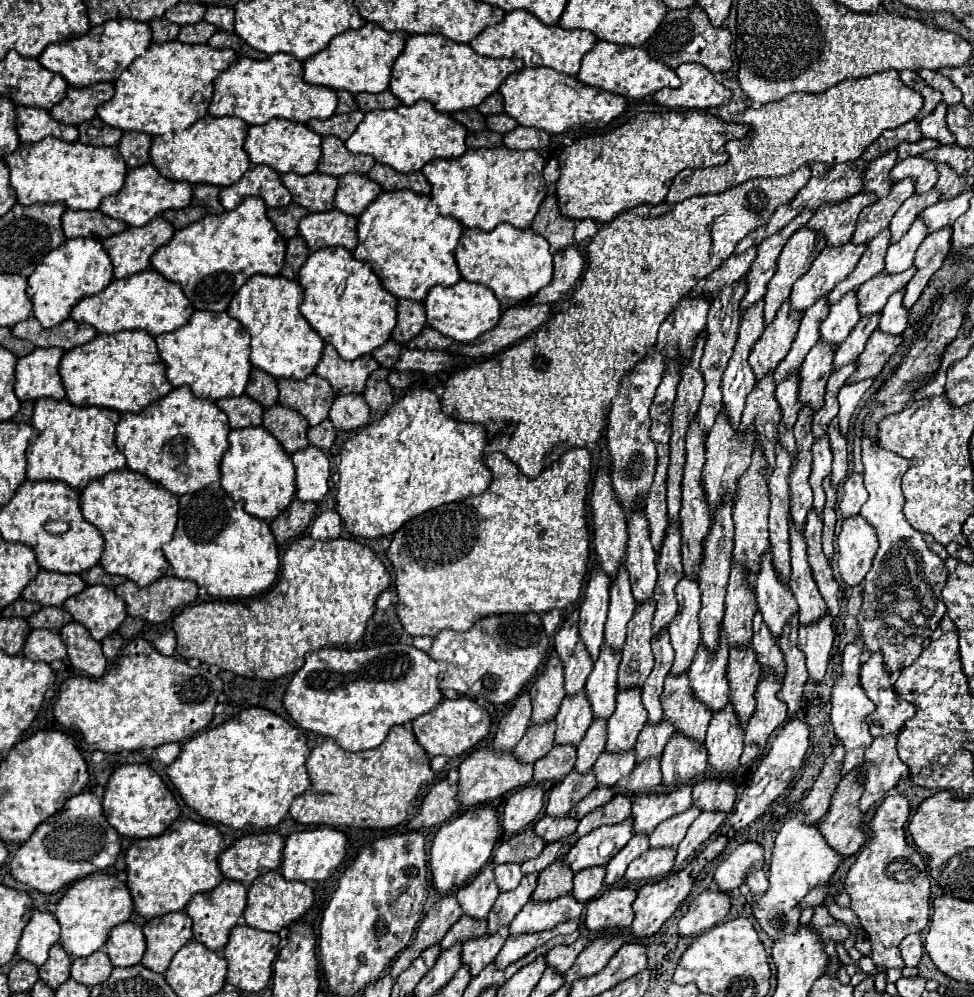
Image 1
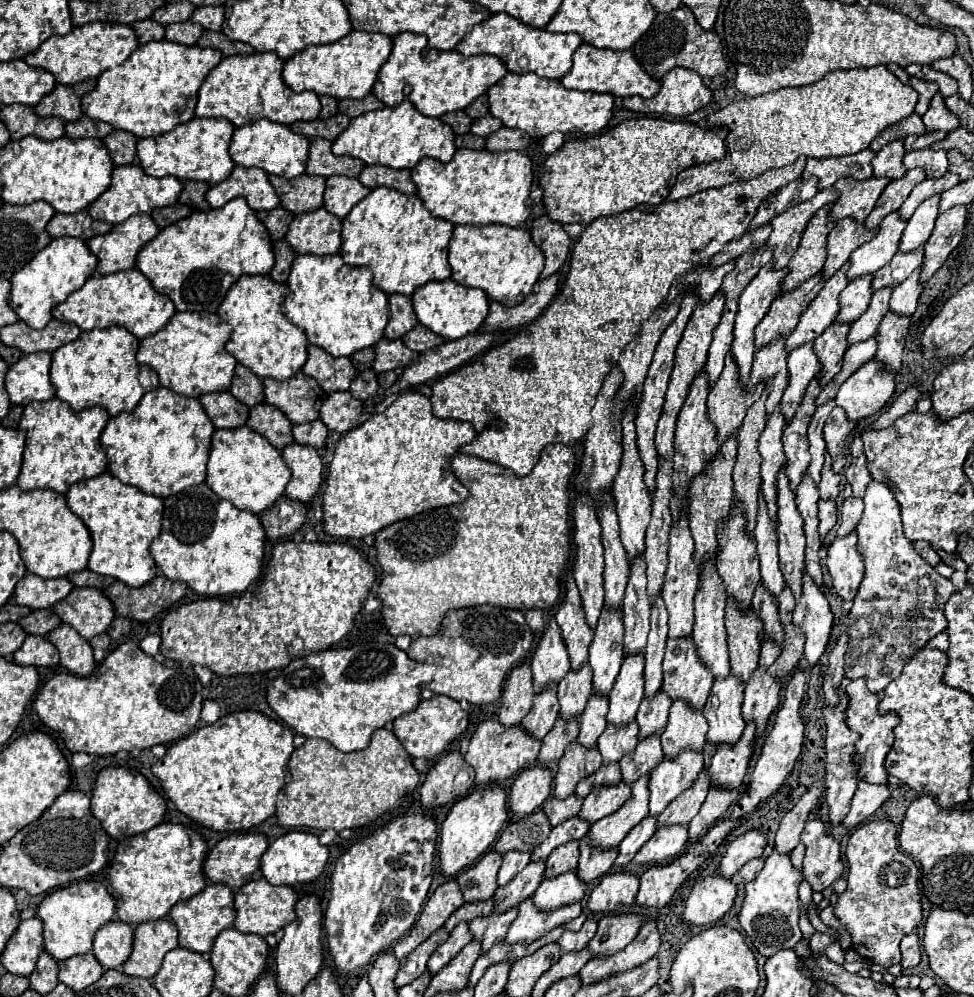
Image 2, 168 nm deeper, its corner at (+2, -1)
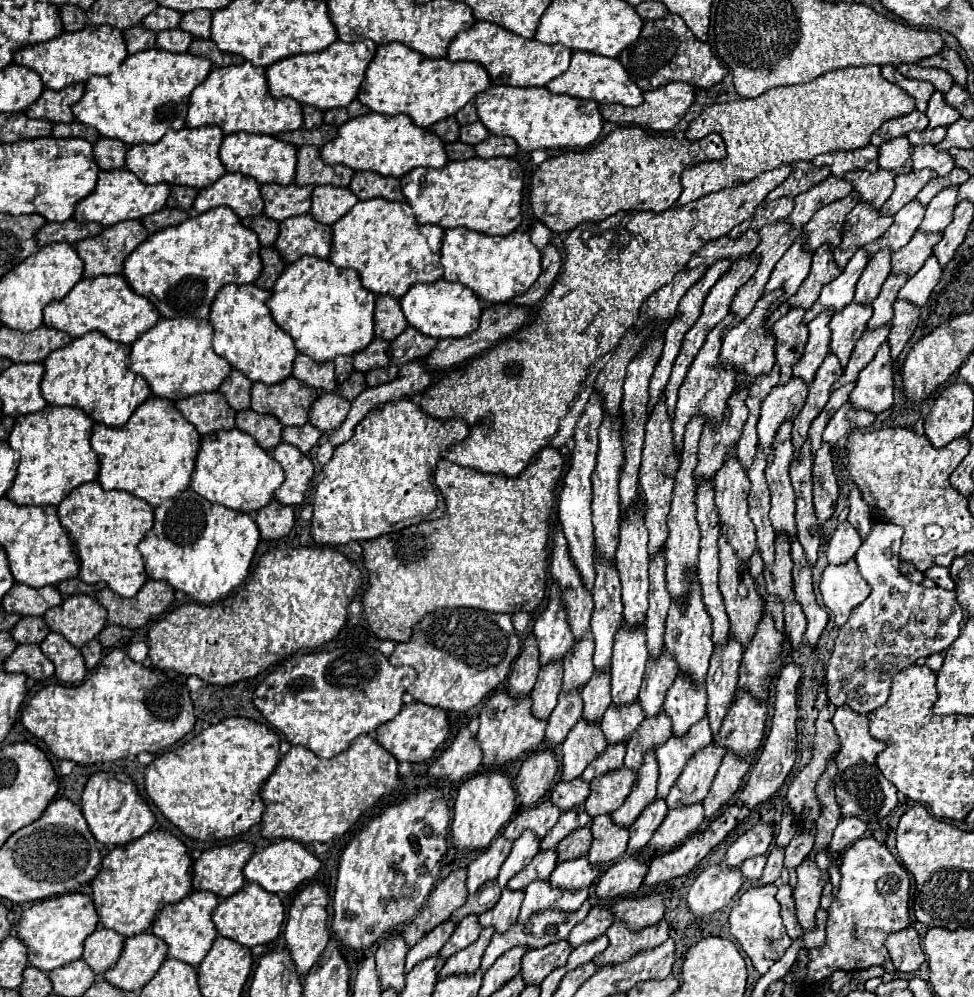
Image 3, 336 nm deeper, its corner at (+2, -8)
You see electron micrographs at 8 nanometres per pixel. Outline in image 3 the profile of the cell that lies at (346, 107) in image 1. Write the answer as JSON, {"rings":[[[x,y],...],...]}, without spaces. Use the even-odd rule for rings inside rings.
{"rings":[[[302,106],[302,114],[304,114],[304,128],[316,128],[316,126],[320,126],[324,122],[322,112],[318,112],[318,108]]]}

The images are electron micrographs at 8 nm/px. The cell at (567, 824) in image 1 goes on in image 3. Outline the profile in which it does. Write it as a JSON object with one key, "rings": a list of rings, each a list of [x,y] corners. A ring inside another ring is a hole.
{"rings":[[[574,778],[574,782],[558,782],[550,792],[550,800],[560,810],[570,810],[572,806],[582,804],[588,794],[590,794],[590,784],[584,782],[582,778]]]}

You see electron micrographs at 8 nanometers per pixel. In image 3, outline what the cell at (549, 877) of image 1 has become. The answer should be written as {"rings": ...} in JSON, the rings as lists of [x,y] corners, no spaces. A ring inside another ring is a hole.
{"rings":[[[590,826],[582,828],[582,830],[570,832],[568,838],[558,844],[558,862],[574,860],[574,858],[578,858],[578,856],[582,856],[582,854],[588,854],[590,842],[592,842]]]}

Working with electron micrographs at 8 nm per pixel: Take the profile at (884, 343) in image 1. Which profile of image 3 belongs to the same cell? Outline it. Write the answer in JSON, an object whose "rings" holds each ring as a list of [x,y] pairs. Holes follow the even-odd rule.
{"rings":[[[902,300],[894,302],[894,318],[890,322],[892,328],[890,328],[890,336],[888,336],[892,360],[898,358],[898,354],[906,346],[908,338],[914,334],[918,316],[920,316],[920,306],[914,306],[914,304],[902,302]]]}

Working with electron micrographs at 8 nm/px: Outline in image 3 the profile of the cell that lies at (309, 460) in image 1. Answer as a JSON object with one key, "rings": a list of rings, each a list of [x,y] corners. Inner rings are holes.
{"rings":[[[280,442],[274,450],[270,450],[270,454],[284,470],[284,482],[274,492],[274,498],[288,506],[300,506],[314,476],[314,464],[298,448],[286,442]]]}

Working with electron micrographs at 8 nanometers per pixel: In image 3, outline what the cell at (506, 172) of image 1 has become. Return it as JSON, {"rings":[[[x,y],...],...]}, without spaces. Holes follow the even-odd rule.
{"rings":[[[470,158],[448,162],[444,168],[414,168],[400,178],[402,192],[414,210],[418,224],[468,228],[474,232],[504,236],[522,222],[522,166],[514,158]]]}

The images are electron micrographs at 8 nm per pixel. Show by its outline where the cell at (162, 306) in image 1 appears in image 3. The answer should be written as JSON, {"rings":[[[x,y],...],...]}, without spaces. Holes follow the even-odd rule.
{"rings":[[[96,276],[96,278],[82,278],[70,294],[66,294],[62,300],[54,300],[44,308],[44,324],[50,328],[58,328],[72,338],[84,336],[86,332],[98,330],[106,338],[120,342],[120,344],[132,344],[138,334],[144,334],[158,322],[160,314],[150,304],[148,298],[142,298],[136,294],[122,276]]]}

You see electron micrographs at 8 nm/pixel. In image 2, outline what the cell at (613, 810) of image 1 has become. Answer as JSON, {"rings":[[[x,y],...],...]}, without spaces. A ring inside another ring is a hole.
{"rings":[[[620,781],[614,787],[594,787],[590,795],[584,799],[578,817],[588,823],[596,823],[606,815],[616,813],[628,799],[630,787],[624,781]]]}

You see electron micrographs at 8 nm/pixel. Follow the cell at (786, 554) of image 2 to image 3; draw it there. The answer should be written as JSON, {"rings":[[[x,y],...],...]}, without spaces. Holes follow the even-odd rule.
{"rings":[[[792,420],[782,422],[778,428],[778,438],[774,438],[774,458],[768,460],[768,466],[764,470],[770,494],[772,494],[772,510],[770,510],[770,522],[776,530],[786,530],[786,534],[796,538],[794,530],[794,490],[788,478],[790,460],[794,454],[792,446]]]}

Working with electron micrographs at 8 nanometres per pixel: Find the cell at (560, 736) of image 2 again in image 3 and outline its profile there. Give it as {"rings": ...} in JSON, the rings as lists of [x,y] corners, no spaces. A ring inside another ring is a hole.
{"rings":[[[574,690],[574,694],[560,694],[558,706],[554,708],[554,714],[550,714],[550,718],[548,718],[544,744],[552,750],[558,748],[564,742],[570,726],[574,726],[580,716],[582,716],[582,696],[580,696],[580,692]]]}

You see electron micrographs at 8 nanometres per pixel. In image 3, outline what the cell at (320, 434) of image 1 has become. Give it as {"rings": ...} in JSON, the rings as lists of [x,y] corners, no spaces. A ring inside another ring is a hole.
{"rings":[[[304,424],[300,428],[284,428],[282,430],[282,442],[296,446],[300,452],[308,454],[308,450],[318,442],[322,432],[314,428],[312,424]]]}

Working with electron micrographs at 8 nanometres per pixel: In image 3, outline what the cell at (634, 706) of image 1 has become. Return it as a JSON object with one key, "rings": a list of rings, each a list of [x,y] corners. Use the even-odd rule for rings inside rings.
{"rings":[[[622,622],[618,638],[614,638],[614,656],[612,656],[612,702],[632,704],[638,698],[638,690],[644,678],[648,650],[646,638],[642,634],[644,624],[638,630],[630,630]]]}

